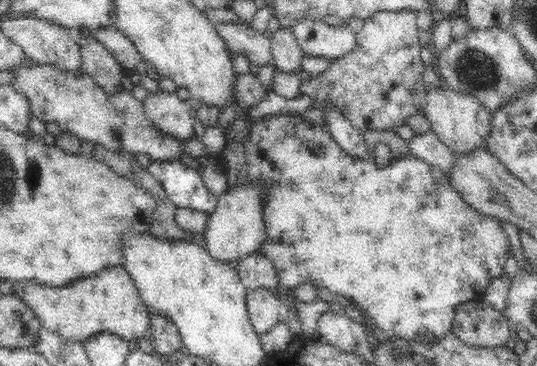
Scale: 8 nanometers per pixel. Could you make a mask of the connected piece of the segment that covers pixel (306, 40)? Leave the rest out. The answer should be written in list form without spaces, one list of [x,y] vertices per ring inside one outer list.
[[[298,19],[290,27],[305,56],[332,61],[354,50],[356,33],[348,26],[332,27],[322,20]]]

